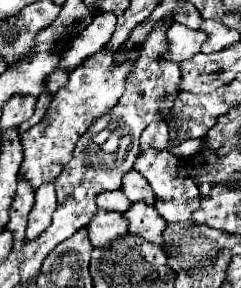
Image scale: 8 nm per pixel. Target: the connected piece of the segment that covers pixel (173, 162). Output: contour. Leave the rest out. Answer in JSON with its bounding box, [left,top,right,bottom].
[133,150,201,222]

